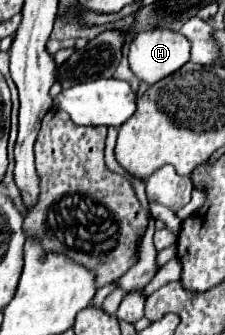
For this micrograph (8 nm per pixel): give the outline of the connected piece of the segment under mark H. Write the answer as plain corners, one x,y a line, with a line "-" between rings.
144,30
130,42
128,62
136,78
154,84
190,60
190,40
172,30

